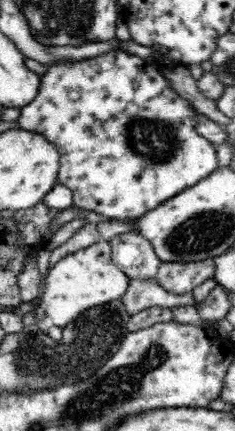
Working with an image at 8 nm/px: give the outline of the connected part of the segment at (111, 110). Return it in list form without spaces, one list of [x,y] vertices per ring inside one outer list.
[[[110,50],[93,58],[50,64],[46,73],[40,78],[42,81],[40,90],[38,90],[35,98],[27,106],[21,108],[17,121],[20,128],[40,133],[48,142],[58,146],[58,152],[60,152],[58,183],[72,190],[72,194],[74,194],[73,206],[96,211],[96,213],[105,215],[110,219],[134,221],[140,215],[144,215],[146,211],[156,209],[156,207],[161,206],[168,199],[172,199],[174,195],[178,195],[185,189],[188,189],[188,187],[196,185],[196,183],[208,177],[218,167],[216,145],[196,131],[196,118],[194,117],[200,114],[199,110],[194,109],[192,102],[182,98],[180,94],[176,94],[176,90],[171,87],[171,84],[166,80],[166,76],[157,67],[156,59],[153,56],[141,58],[137,55],[128,54],[124,50]]]

